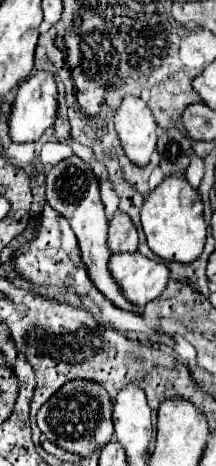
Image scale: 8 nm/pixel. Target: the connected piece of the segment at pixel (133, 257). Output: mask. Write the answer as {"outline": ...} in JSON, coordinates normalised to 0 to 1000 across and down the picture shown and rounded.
{"outline":[[[639,539],[519,547],[500,582],[565,633],[630,659],[667,659],[685,646],[722,642],[778,607],[778,573]]]}

